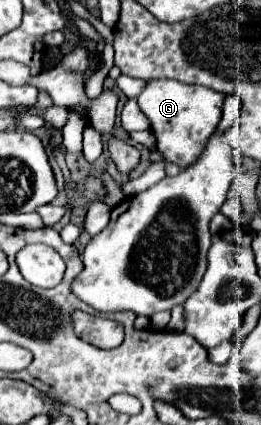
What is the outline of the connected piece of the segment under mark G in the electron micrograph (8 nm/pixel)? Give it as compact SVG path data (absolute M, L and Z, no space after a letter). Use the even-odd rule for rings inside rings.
M155 79L149 81L143 93L139 95L137 103L141 111L151 121L151 129L157 137L157 151L171 163L177 163L179 167L191 165L197 155L203 151L209 135L219 123L221 107L223 107L223 95L203 87L203 85L185 85L173 79Z

